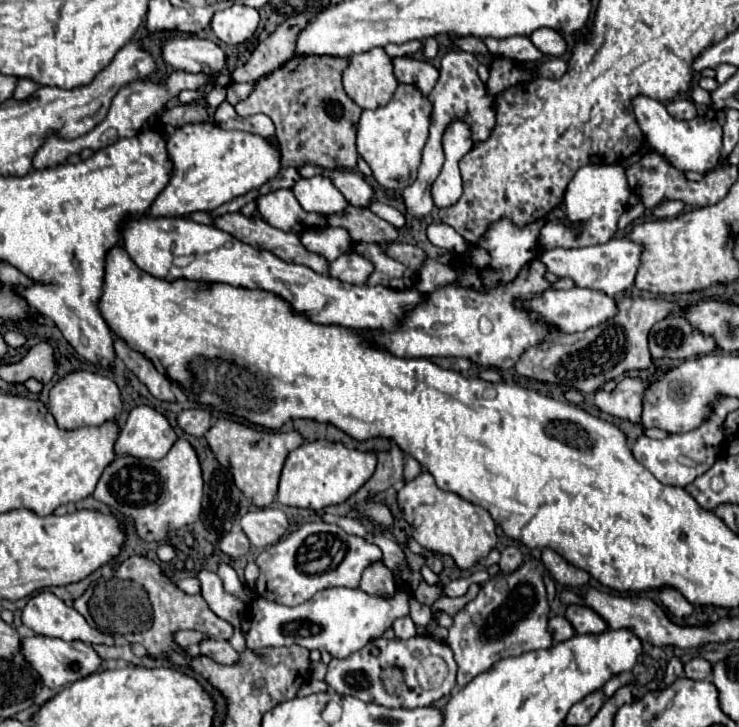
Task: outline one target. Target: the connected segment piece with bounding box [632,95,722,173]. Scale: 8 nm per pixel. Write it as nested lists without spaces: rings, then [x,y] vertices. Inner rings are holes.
[[[638,95],[632,101],[634,113],[640,129],[644,131],[650,149],[662,153],[676,169],[682,171],[698,171],[704,173],[712,169],[722,153],[722,125],[714,117],[694,117],[690,123],[676,121],[664,107],[664,103],[650,99],[646,95]]]

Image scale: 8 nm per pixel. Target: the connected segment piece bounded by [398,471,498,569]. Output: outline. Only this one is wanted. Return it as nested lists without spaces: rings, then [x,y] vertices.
[[[422,471],[398,491],[398,505],[412,527],[412,537],[428,551],[454,557],[460,569],[470,569],[478,559],[486,557],[498,541],[496,525],[490,513],[484,507],[464,501],[456,493],[438,489],[428,471]]]

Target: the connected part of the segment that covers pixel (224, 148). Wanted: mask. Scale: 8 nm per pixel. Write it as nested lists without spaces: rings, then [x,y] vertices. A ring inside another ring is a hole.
[[[212,121],[198,125],[184,125],[176,129],[176,133],[166,141],[166,149],[172,161],[170,181],[156,197],[156,201],[150,205],[146,213],[150,217],[186,217],[194,211],[212,211],[240,195],[246,195],[252,189],[262,187],[280,169],[280,153],[264,137],[244,131],[224,131]]]

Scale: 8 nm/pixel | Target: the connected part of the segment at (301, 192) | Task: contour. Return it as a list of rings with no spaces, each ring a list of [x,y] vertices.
[[[316,175],[310,179],[300,179],[292,187],[298,203],[308,213],[320,213],[320,215],[334,215],[340,213],[348,201],[344,195],[332,185],[330,179]]]

